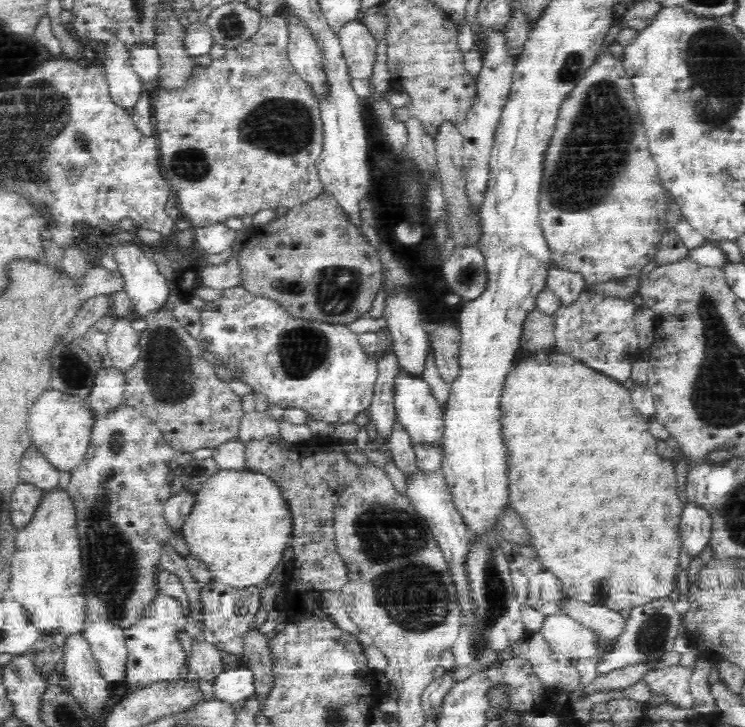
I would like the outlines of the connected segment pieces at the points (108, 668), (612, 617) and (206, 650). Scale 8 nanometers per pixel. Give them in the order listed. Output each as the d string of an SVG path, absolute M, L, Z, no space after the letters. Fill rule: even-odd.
M105 619L90 620L90 626L81 631L84 640L89 644L100 673L110 685L125 680L127 648L123 629L118 624Z
M562 596L557 604L559 612L579 622L590 630L598 631L606 638L616 640L625 625L620 612L604 605L586 604Z
M204 637L192 639L192 650L187 666L188 679L212 680L223 668L219 650Z

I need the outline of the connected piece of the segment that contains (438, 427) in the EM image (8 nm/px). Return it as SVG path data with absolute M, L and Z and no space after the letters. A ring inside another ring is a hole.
M406 375L398 377L396 380L396 394L394 394L395 415L398 415L400 423L404 425L406 431L410 435L414 448L423 448L423 450L440 450L442 451L442 444L444 444L444 430L446 430L443 412L440 410L440 405L432 398L429 386L422 378L410 378Z

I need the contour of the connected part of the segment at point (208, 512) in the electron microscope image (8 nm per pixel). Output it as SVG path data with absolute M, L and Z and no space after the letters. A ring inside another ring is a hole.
M218 471L194 497L192 513L184 522L182 536L189 553L202 560L210 571L211 580L226 587L242 590L266 581L272 570L282 561L282 554L290 545L292 523L286 503L280 498L278 487L256 472Z

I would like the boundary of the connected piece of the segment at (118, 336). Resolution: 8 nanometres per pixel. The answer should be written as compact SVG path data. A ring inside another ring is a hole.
M116 320L106 337L106 344L110 361L120 373L128 373L138 363L141 346L130 321Z

